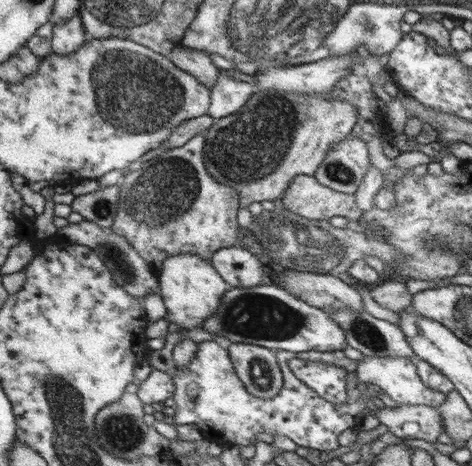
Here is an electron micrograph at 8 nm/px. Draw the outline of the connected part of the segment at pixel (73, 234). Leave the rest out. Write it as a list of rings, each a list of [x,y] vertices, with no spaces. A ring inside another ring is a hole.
[[[86,220],[79,224],[68,224],[68,226],[58,229],[57,234],[64,236],[72,244],[80,244],[94,250],[96,255],[102,259],[102,263],[106,265],[106,269],[110,271],[114,282],[120,285],[126,293],[130,293],[136,298],[144,298],[150,293],[158,293],[157,276],[149,270],[146,260],[138,254],[138,250],[131,246],[124,236],[118,236],[111,230],[99,228],[96,224]]]

